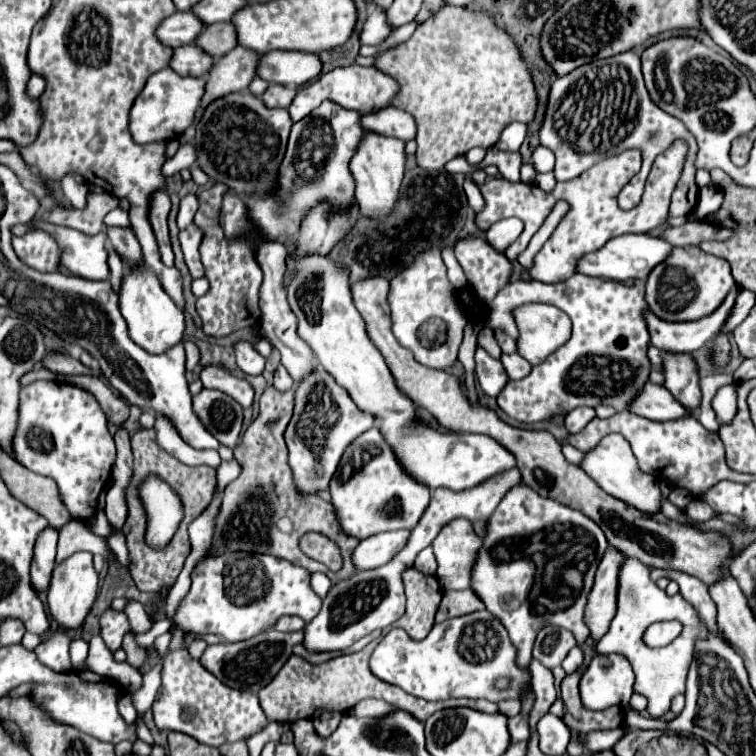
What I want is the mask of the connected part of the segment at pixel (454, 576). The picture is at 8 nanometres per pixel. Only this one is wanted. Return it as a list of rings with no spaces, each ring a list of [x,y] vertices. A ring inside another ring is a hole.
[[[453,519],[431,543],[439,569],[437,579],[443,589],[467,589],[469,571],[481,539],[467,519]]]

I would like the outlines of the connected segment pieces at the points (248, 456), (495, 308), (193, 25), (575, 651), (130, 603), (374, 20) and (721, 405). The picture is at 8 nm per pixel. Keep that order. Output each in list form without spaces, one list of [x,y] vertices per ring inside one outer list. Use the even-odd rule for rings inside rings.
[[[273,387],[265,389],[259,401],[259,417],[247,427],[241,437],[241,445],[235,449],[235,459],[243,465],[241,475],[225,487],[221,513],[217,517],[213,547],[209,553],[225,553],[225,551],[249,551],[249,553],[269,553],[279,559],[287,559],[309,573],[321,571],[327,573],[331,583],[345,581],[355,573],[355,565],[351,561],[351,553],[355,551],[355,537],[347,537],[339,533],[339,521],[335,521],[335,511],[331,503],[321,497],[299,497],[293,487],[291,467],[287,465],[287,447],[283,441],[283,431],[293,413],[293,393],[279,393]],[[307,531],[319,531],[329,535],[343,551],[343,569],[333,573],[325,569],[323,563],[309,559],[299,549],[299,537]]]
[[[581,273],[561,283],[541,283],[535,279],[513,281],[487,305],[487,327],[501,329],[517,340],[519,332],[511,311],[523,303],[549,303],[559,307],[569,315],[573,333],[567,343],[543,363],[535,365],[525,379],[509,381],[497,397],[497,405],[509,417],[523,423],[545,421],[557,413],[567,415],[581,405],[609,405],[617,413],[629,411],[631,401],[635,401],[639,389],[649,381],[653,369],[647,357],[649,329],[645,313],[649,305],[645,301],[645,283],[635,279],[633,285],[625,285],[611,279],[583,277]]]
[[[177,11],[175,15],[167,17],[159,25],[157,39],[163,45],[169,45],[169,47],[191,45],[191,43],[195,43],[195,37],[199,37],[201,29],[203,29],[203,23],[195,17],[195,13],[191,13],[191,11],[181,13],[181,11]]]
[[[575,645],[575,647],[569,651],[569,655],[565,657],[563,669],[565,669],[565,673],[573,673],[573,671],[577,671],[581,665],[583,665],[583,651]]]
[[[127,599],[127,605],[125,605],[123,613],[127,615],[129,625],[133,627],[133,633],[147,633],[153,627],[151,617],[145,613],[143,605],[135,599]]]
[[[375,5],[361,31],[361,43],[373,45],[373,47],[381,45],[393,31],[395,31],[395,27],[387,21],[387,11],[383,7]]]
[[[727,385],[727,387],[721,387],[713,399],[713,409],[717,413],[717,419],[721,423],[729,423],[737,411],[737,405],[735,405],[735,385]]]

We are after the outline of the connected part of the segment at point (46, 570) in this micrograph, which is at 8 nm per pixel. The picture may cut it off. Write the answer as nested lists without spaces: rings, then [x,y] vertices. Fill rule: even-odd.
[[[49,527],[39,535],[35,545],[35,557],[31,563],[31,583],[37,593],[49,589],[51,573],[55,567],[55,549],[57,549],[57,531]]]

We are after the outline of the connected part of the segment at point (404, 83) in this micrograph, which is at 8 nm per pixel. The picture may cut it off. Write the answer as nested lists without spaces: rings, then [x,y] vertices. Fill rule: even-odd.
[[[445,5],[433,17],[417,27],[417,31],[395,49],[385,51],[375,67],[395,77],[401,85],[393,107],[409,111],[417,123],[417,163],[423,169],[443,169],[443,165],[459,155],[465,155],[471,147],[493,147],[503,129],[513,121],[529,125],[539,107],[531,69],[515,39],[501,29],[493,15],[485,9],[469,11],[467,7]]]

